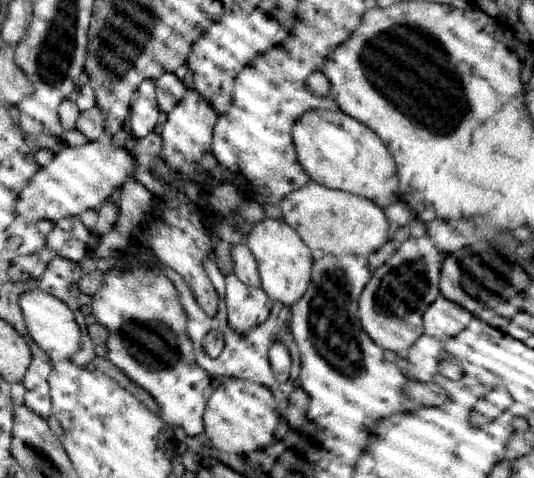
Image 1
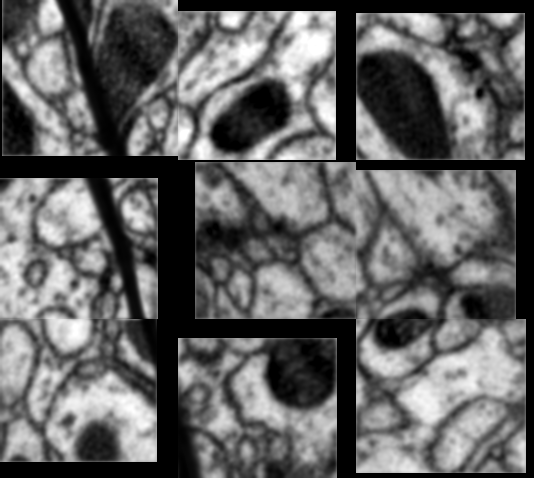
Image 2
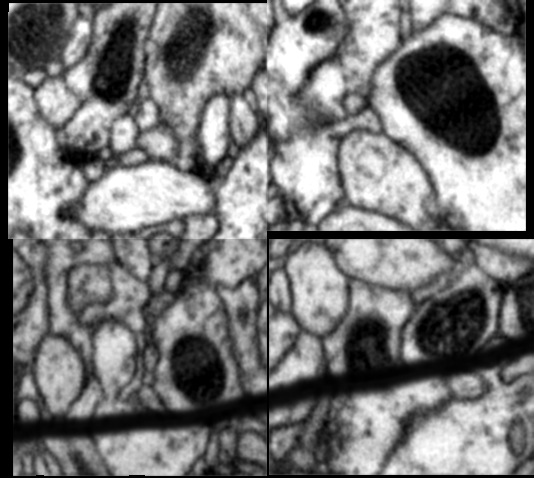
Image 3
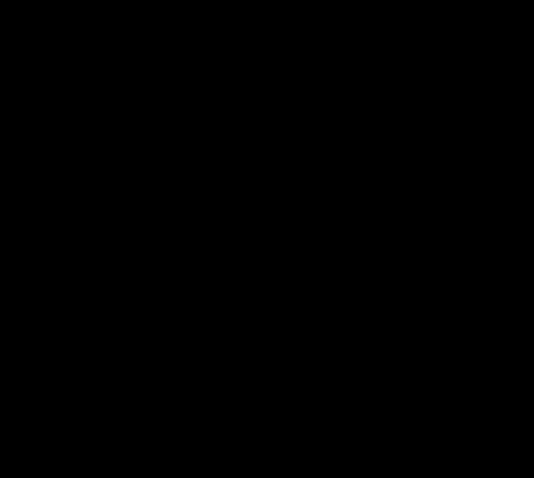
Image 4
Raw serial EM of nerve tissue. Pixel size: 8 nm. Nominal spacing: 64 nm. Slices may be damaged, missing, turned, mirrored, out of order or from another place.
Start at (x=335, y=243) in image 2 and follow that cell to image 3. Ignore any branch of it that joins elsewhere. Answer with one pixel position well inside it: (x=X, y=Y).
(x=381, y=254)

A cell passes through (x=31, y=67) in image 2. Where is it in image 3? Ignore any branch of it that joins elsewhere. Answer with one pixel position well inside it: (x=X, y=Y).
(x=59, y=105)

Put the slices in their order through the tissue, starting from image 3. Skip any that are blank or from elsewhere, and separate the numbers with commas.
3, 1, 2

